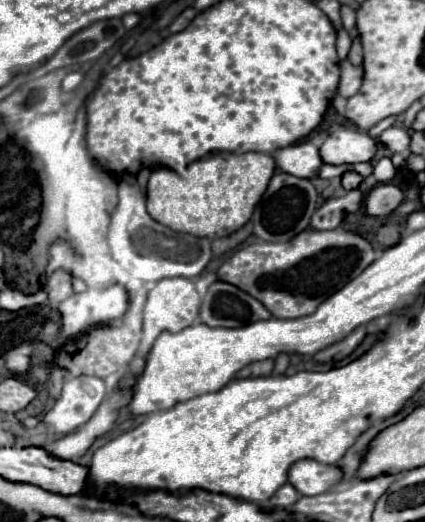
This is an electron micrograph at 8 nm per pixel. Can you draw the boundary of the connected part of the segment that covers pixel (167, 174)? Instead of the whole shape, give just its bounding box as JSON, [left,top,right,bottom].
[148,153,276,239]

